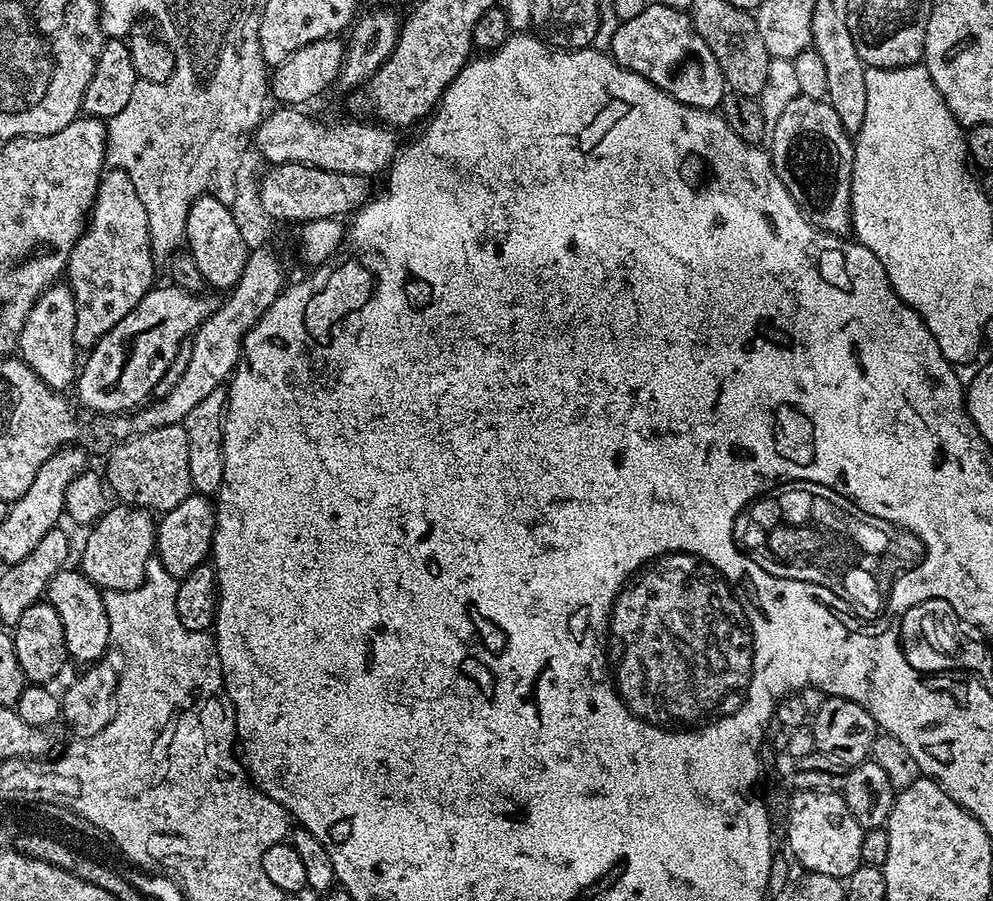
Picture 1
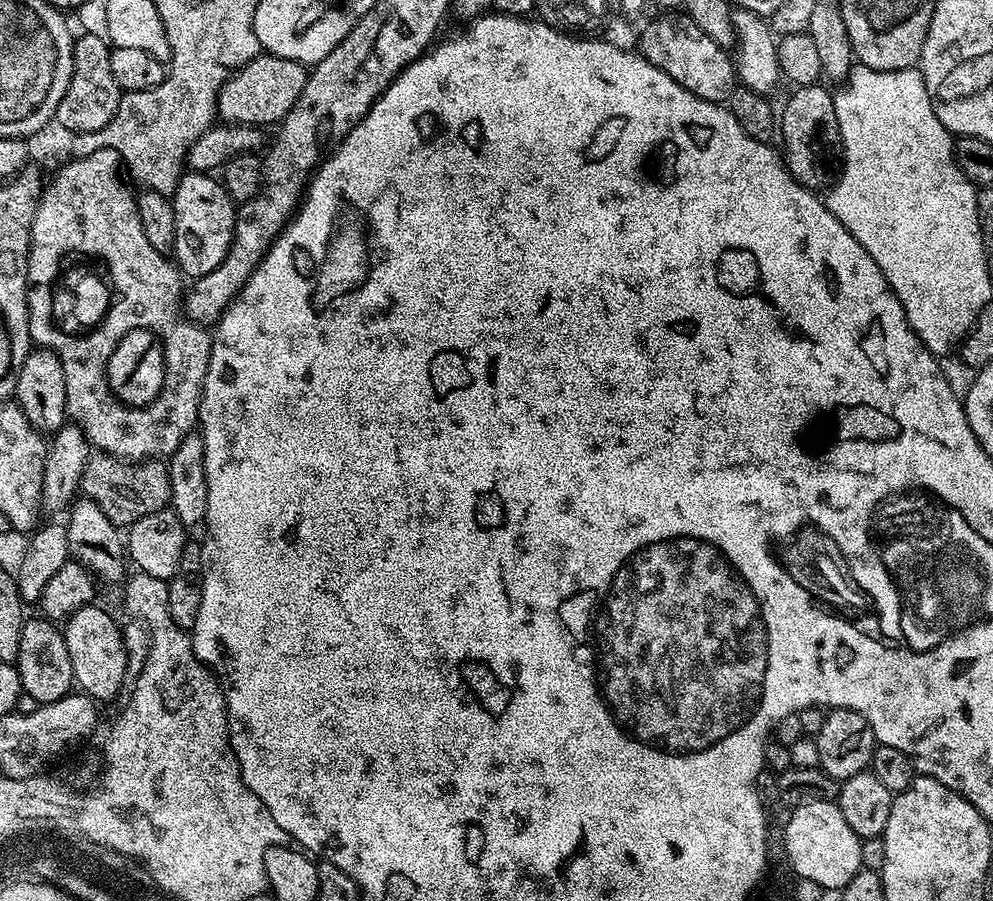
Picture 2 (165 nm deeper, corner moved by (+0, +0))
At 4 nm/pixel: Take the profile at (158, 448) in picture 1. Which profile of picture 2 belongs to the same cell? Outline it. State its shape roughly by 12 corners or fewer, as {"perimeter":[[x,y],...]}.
{"perimeter":[[88,457],[79,487],[117,526],[165,511],[167,463]]}

